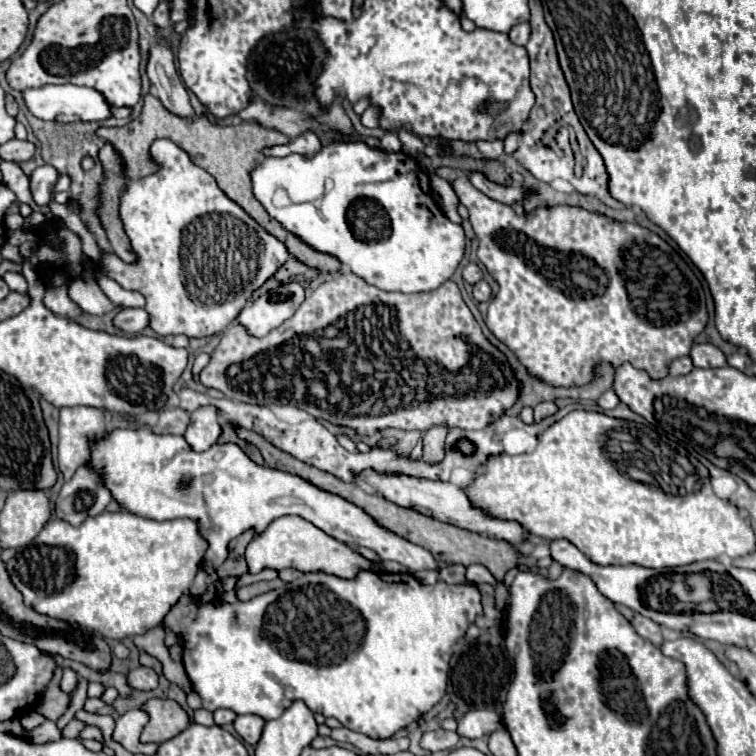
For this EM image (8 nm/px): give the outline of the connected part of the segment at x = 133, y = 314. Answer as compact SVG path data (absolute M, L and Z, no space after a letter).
M122 309L114 317L114 325L122 329L124 333L134 335L134 333L140 333L148 325L148 315L144 309Z

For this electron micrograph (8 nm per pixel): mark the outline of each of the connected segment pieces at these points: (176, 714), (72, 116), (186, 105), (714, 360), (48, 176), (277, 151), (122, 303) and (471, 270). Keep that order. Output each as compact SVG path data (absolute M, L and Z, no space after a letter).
M148 699L140 709L150 715L140 737L142 743L164 743L184 731L190 723L184 709L170 699Z
M46 85L38 89L24 91L24 101L26 107L38 117L38 119L48 119L48 121L58 121L58 123L78 123L78 121L104 121L112 117L112 105L108 99L92 89L92 87L78 87L78 85Z
M154 41L150 47L150 61L148 61L148 77L156 89L156 97L160 103L174 115L182 119L194 119L196 113L192 109L188 91L180 81L180 75L174 67L174 53L170 51L168 43Z
M710 343L694 345L690 351L690 357L694 361L694 367L724 367L728 363L726 355Z
M42 165L32 173L30 189L32 189L32 197L38 205L48 205L50 203L56 179L58 179L58 171L50 165Z
M306 133L306 135L300 135L296 139L292 139L288 145L282 145L282 147L272 147L272 149L266 149L264 155L274 155L274 157L286 157L286 155L292 155L292 153L298 153L306 159L312 159L318 151L322 149L322 143L320 139L314 135L314 133Z
M106 275L98 277L98 285L116 307L144 307L144 297L138 291L122 289L114 279Z
M468 263L466 267L464 267L464 281L468 281L470 285L474 285L474 283L478 283L478 281L482 281L482 271L480 271L480 267L476 265L476 263Z

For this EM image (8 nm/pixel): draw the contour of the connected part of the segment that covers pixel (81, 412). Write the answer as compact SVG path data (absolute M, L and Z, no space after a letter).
M94 407L60 409L60 447L58 467L64 481L70 481L80 465L86 463L90 449L88 441L104 435L104 415Z

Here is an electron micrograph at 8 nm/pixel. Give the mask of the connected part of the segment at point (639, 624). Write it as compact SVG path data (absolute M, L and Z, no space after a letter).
M634 613L634 621L632 621L632 625L634 625L634 629L636 629L636 633L638 633L640 637L648 639L648 641L654 643L656 647L660 647L660 645L664 643L662 633L660 633L660 625L654 623L652 619L646 619L646 617Z

